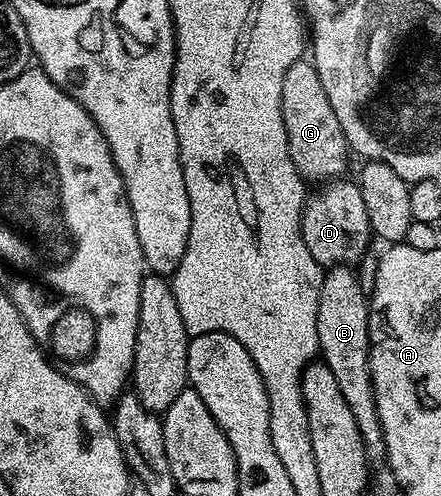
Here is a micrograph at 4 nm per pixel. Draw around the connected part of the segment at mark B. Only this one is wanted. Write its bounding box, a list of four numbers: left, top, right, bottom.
[316,265,386,463]

